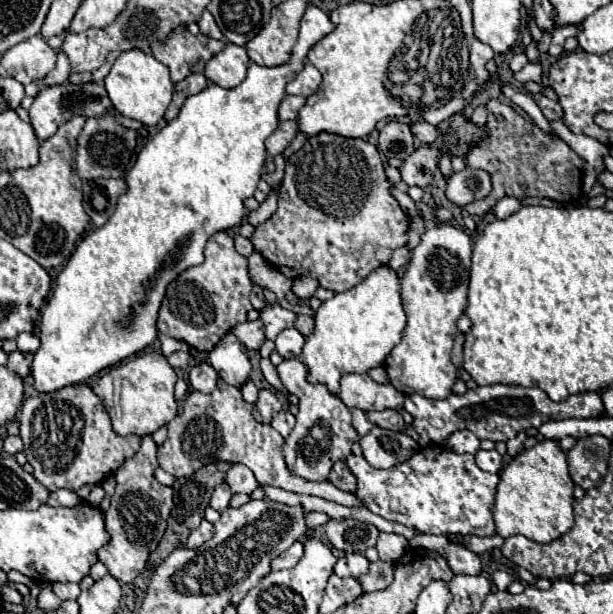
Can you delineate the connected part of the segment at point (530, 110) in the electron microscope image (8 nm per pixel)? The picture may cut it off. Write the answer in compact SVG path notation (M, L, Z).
M503 85L501 91L503 91L503 95L505 95L507 99L511 99L515 105L519 105L519 107L535 121L535 125L537 125L539 129L543 129L543 131L547 131L547 133L553 133L549 121L545 119L545 115L543 115L541 109L537 107L537 103L535 103L527 93L521 93L521 91L517 91L517 89L509 87L509 85Z

